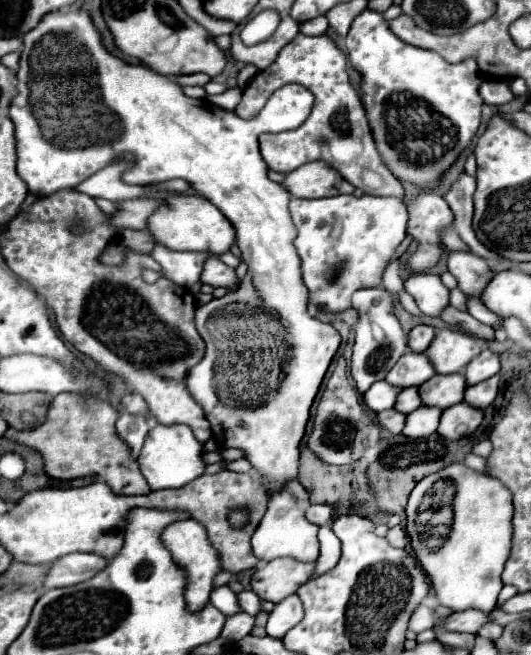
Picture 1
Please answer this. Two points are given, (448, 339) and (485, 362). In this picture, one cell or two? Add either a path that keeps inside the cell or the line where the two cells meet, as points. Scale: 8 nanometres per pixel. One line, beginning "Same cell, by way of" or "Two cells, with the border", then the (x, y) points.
Two cells, with the border (464, 373), (465, 368), (469, 365), (469, 362), (472, 362), (473, 358), (476, 358), (482, 352), (484, 346)

